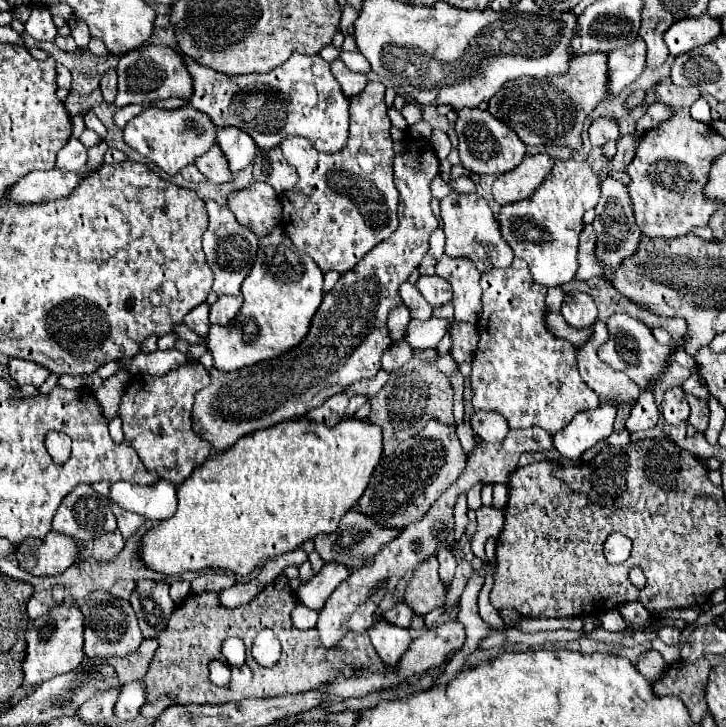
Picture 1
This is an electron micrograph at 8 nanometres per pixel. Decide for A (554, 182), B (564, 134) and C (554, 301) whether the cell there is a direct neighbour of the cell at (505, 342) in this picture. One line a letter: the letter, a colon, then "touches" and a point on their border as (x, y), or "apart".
A: touches (530, 272)
B: apart
C: touches (545, 299)

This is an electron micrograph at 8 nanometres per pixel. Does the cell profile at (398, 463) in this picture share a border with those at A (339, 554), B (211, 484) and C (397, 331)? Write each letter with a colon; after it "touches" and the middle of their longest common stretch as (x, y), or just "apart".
A: touches (376, 519)
B: touches (369, 481)
C: apart

